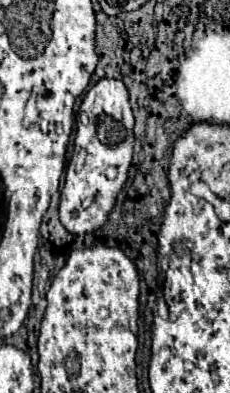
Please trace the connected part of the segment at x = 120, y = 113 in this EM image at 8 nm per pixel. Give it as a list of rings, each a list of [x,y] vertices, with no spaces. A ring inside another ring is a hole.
[[[104,77],[100,79],[86,95],[80,105],[80,111],[88,115],[88,125],[78,121],[78,133],[74,143],[74,155],[84,149],[86,161],[80,171],[68,169],[66,183],[60,197],[60,221],[74,235],[86,235],[102,227],[116,203],[116,195],[122,191],[128,169],[132,163],[134,149],[134,117],[128,103],[128,89],[120,79]],[[92,199],[88,209],[82,209],[82,201]]]

